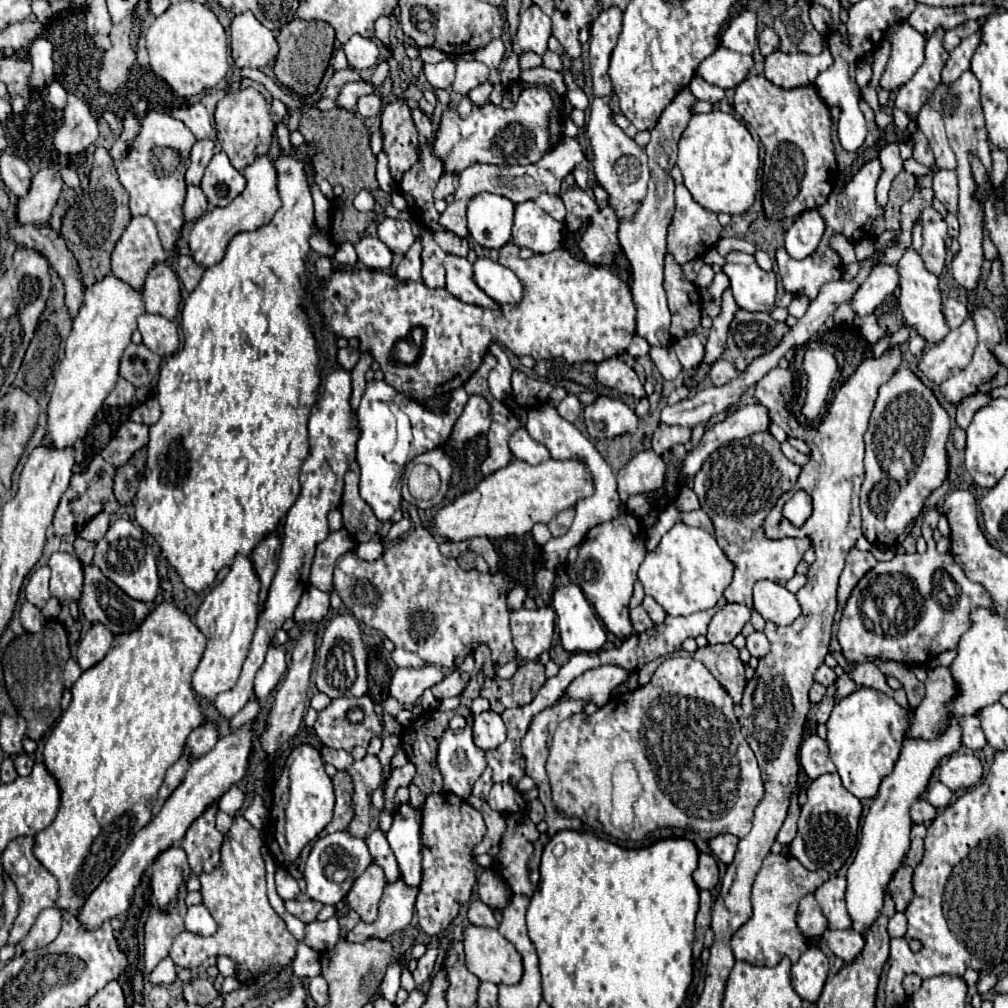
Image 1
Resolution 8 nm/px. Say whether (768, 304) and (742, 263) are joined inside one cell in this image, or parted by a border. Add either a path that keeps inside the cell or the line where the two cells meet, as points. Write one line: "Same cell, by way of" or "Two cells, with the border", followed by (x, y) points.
Same cell, by way of (752, 284)

